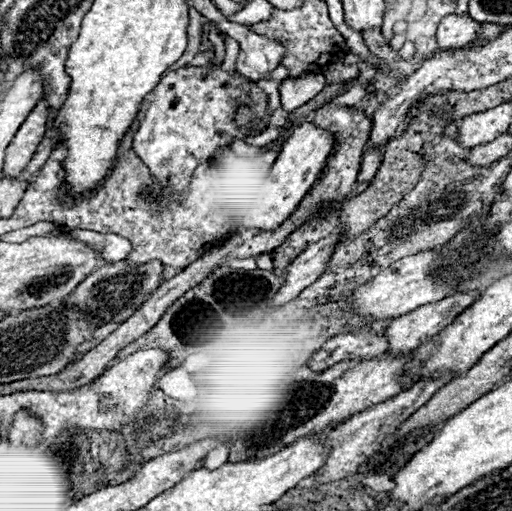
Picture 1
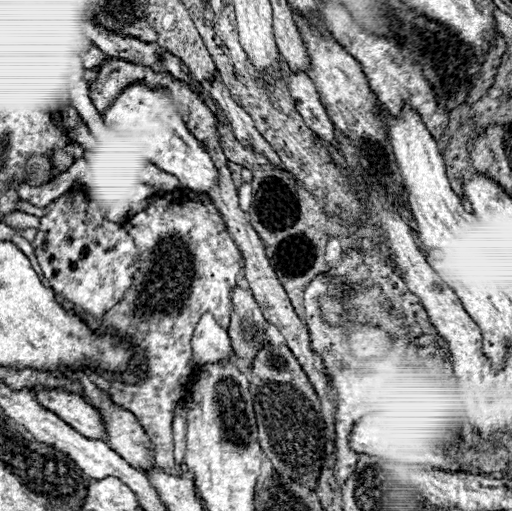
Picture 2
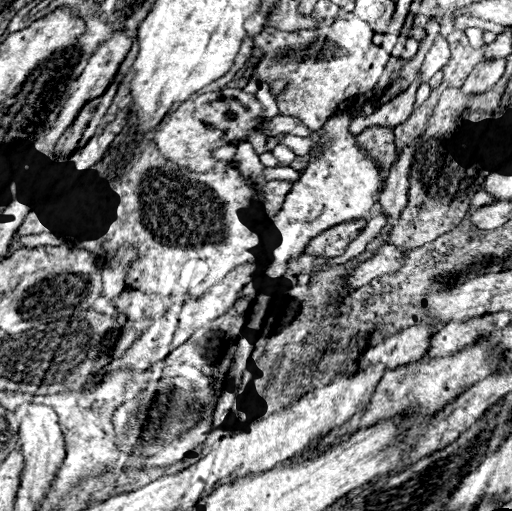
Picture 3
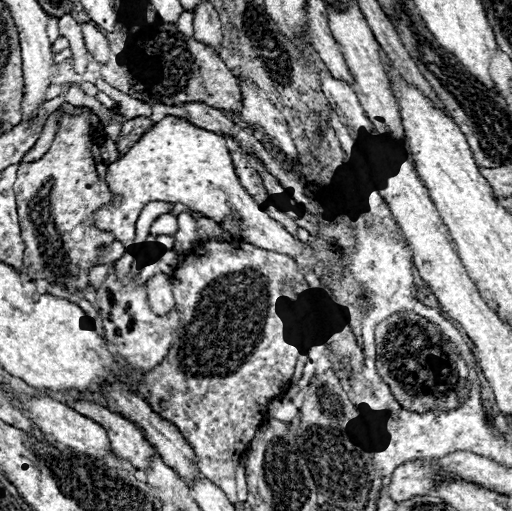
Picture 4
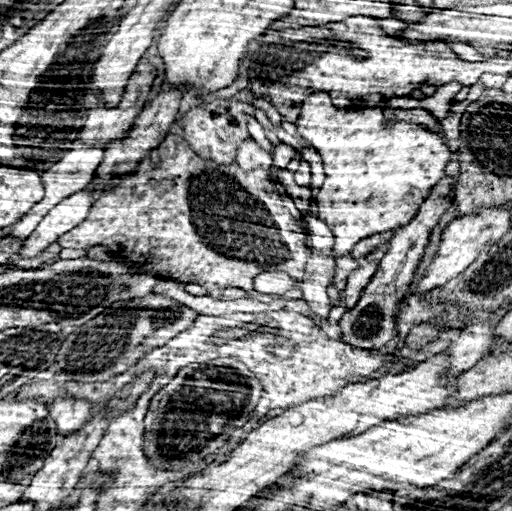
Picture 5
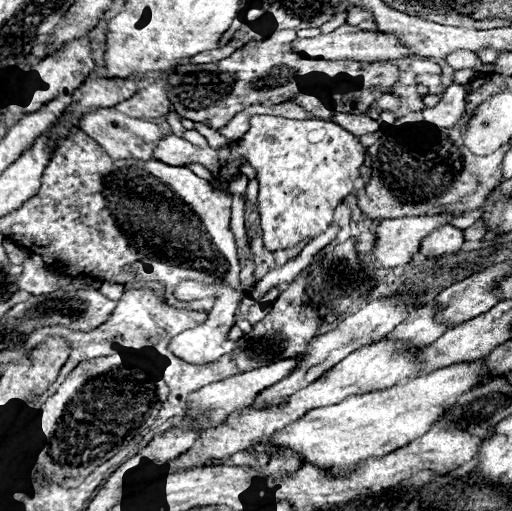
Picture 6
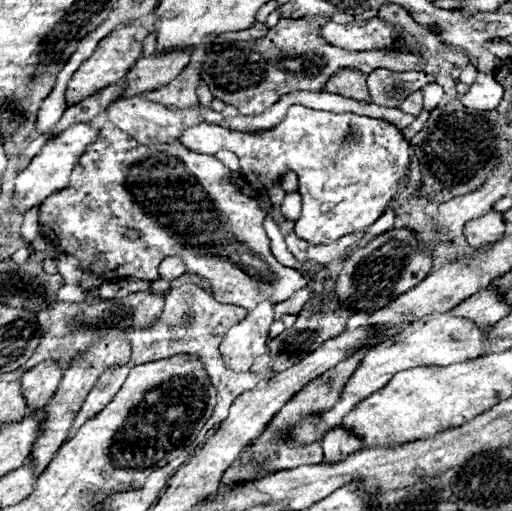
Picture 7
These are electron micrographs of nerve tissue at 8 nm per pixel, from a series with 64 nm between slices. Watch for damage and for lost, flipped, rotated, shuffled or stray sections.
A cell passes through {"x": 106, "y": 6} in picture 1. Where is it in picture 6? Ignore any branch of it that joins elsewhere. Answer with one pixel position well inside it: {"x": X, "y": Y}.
{"x": 189, "y": 4}

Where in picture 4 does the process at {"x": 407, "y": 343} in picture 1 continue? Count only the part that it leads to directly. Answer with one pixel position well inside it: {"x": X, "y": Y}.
{"x": 318, "y": 34}

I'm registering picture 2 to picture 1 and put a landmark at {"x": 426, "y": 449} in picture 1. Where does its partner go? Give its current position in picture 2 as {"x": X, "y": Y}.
{"x": 447, "y": 32}

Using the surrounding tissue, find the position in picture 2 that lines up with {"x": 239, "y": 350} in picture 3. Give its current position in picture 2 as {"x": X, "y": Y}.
{"x": 305, "y": 234}

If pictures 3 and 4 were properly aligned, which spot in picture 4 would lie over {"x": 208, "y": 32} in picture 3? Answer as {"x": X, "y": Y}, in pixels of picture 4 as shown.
{"x": 37, "y": 322}

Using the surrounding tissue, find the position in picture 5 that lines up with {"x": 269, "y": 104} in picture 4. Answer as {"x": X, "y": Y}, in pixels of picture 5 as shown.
{"x": 453, "y": 265}

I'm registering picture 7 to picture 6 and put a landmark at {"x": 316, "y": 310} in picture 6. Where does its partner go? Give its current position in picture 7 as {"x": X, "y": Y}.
{"x": 358, "y": 293}

